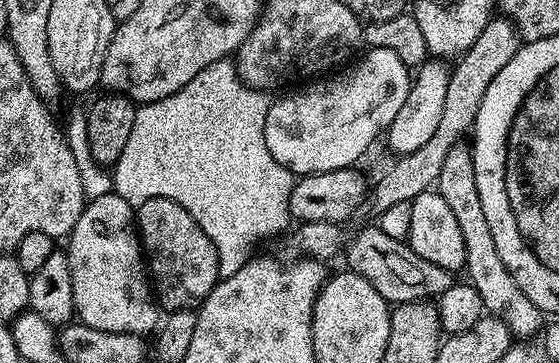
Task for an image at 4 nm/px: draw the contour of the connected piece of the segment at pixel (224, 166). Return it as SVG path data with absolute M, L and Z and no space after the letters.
M222 58L216 64L208 64L208 68L204 68L204 72L196 72L196 76L192 76L192 80L188 80L188 84L184 84L184 88L180 88L180 92L176 92L167 98L161 98L158 102L139 105L134 112L132 133L128 136L128 144L124 144L124 152L120 152L120 160L115 162L112 167L113 193L124 196L124 200L128 200L130 206L137 207L139 204L153 198L167 198L184 207L188 212L188 216L192 216L192 220L196 220L196 224L200 224L200 228L204 228L204 232L210 237L212 244L218 250L219 279L240 272L242 265L250 261L252 257L250 249L257 242L262 242L265 238L280 233L286 225L291 225L292 222L290 197L292 196L296 175L276 161L272 156L272 152L268 152L268 144L264 140L264 124L270 111L270 104L271 99L263 91L254 90L251 86L245 86L242 83L242 77L238 74L238 67L230 58Z

